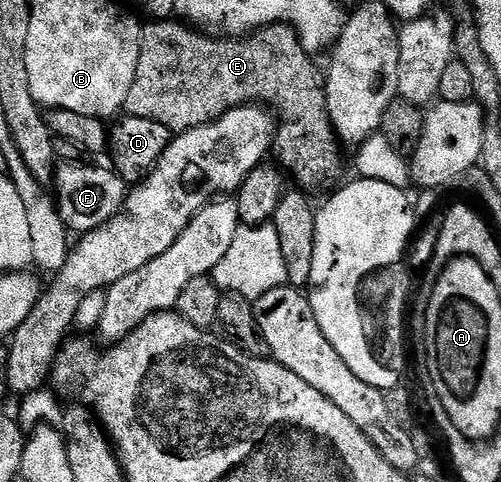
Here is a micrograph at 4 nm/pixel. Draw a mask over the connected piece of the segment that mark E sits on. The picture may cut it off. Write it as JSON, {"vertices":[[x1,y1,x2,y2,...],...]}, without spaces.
{"vertices":[[149,21,141,28,141,52,135,81,127,94,125,115,159,121,171,133,189,131,213,123,223,113,246,105,268,105,275,112,277,134,273,136,272,158,282,172,306,193,332,193,342,186,345,155,333,130,325,100,325,71,317,68,314,56,301,44,297,30,286,23,261,27,244,37,214,37,181,21]]}

